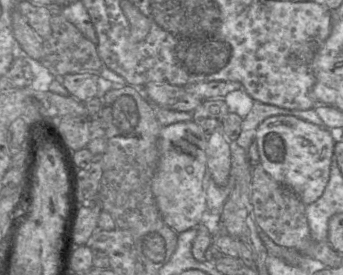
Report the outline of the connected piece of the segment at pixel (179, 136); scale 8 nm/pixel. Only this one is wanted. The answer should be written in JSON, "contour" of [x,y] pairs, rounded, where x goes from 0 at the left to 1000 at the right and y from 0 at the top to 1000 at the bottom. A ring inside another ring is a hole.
{"contour":[[[563,436],[478,458],[464,487],[464,585],[443,698],[478,807],[516,851],[574,825],[603,789],[592,647],[603,622],[606,495]]]}

